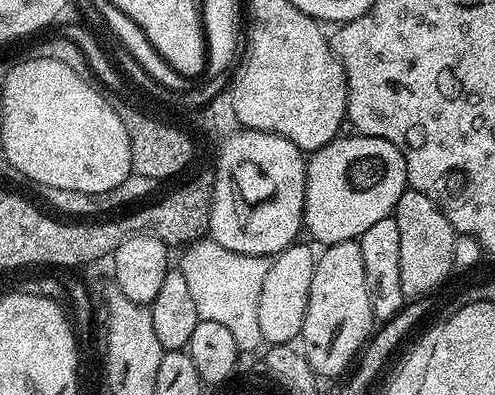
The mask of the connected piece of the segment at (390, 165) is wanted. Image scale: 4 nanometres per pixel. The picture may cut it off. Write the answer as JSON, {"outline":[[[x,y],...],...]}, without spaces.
{"outline":[[[338,136],[321,150],[311,151],[306,162],[306,192],[304,193],[304,224],[306,234],[313,238],[313,243],[320,242],[321,247],[333,246],[339,242],[358,240],[366,228],[378,224],[378,220],[393,217],[402,192],[409,189],[406,176],[406,160],[394,144],[381,138]]]}

